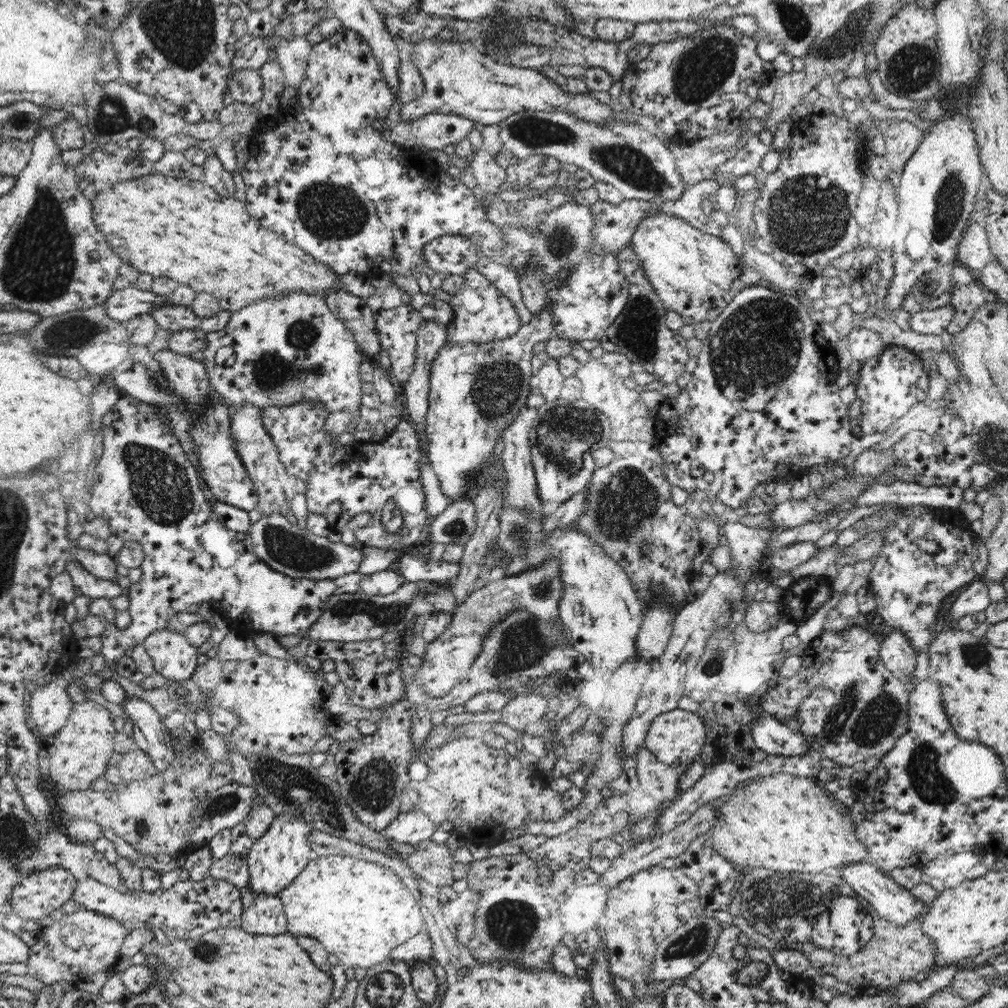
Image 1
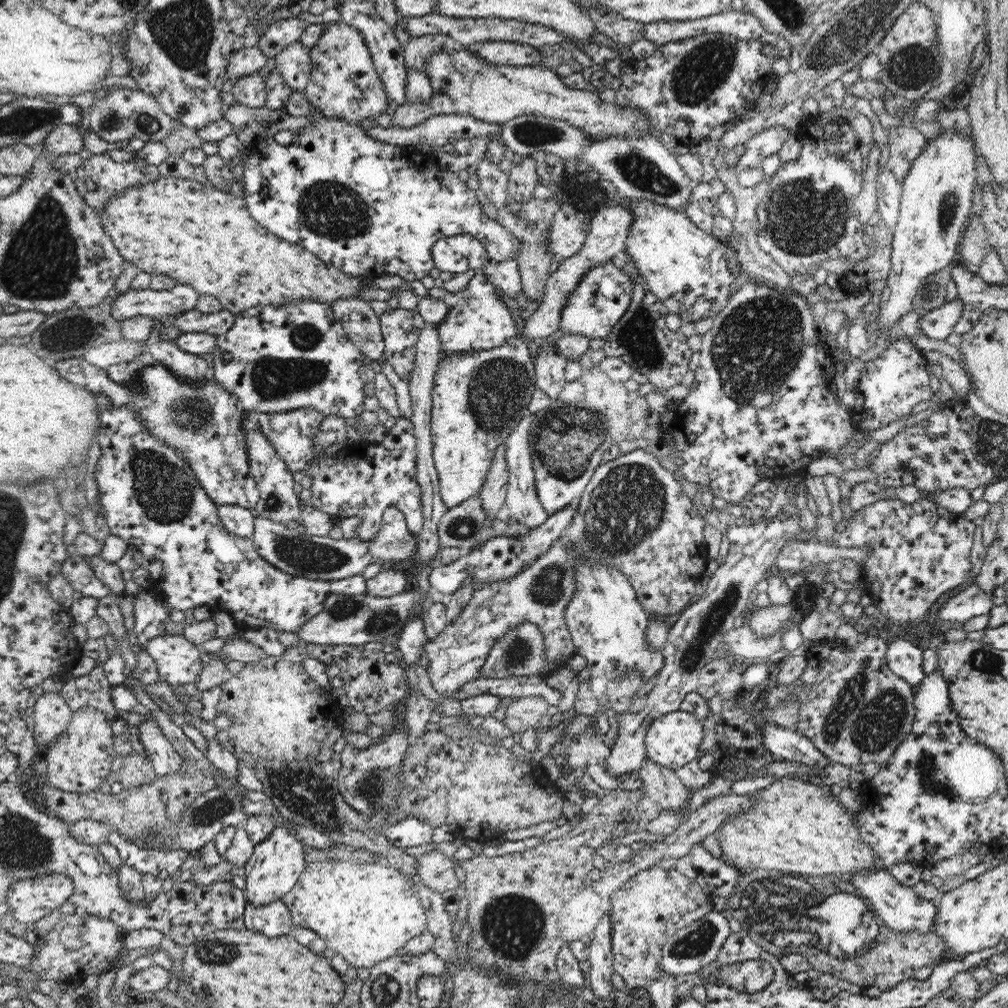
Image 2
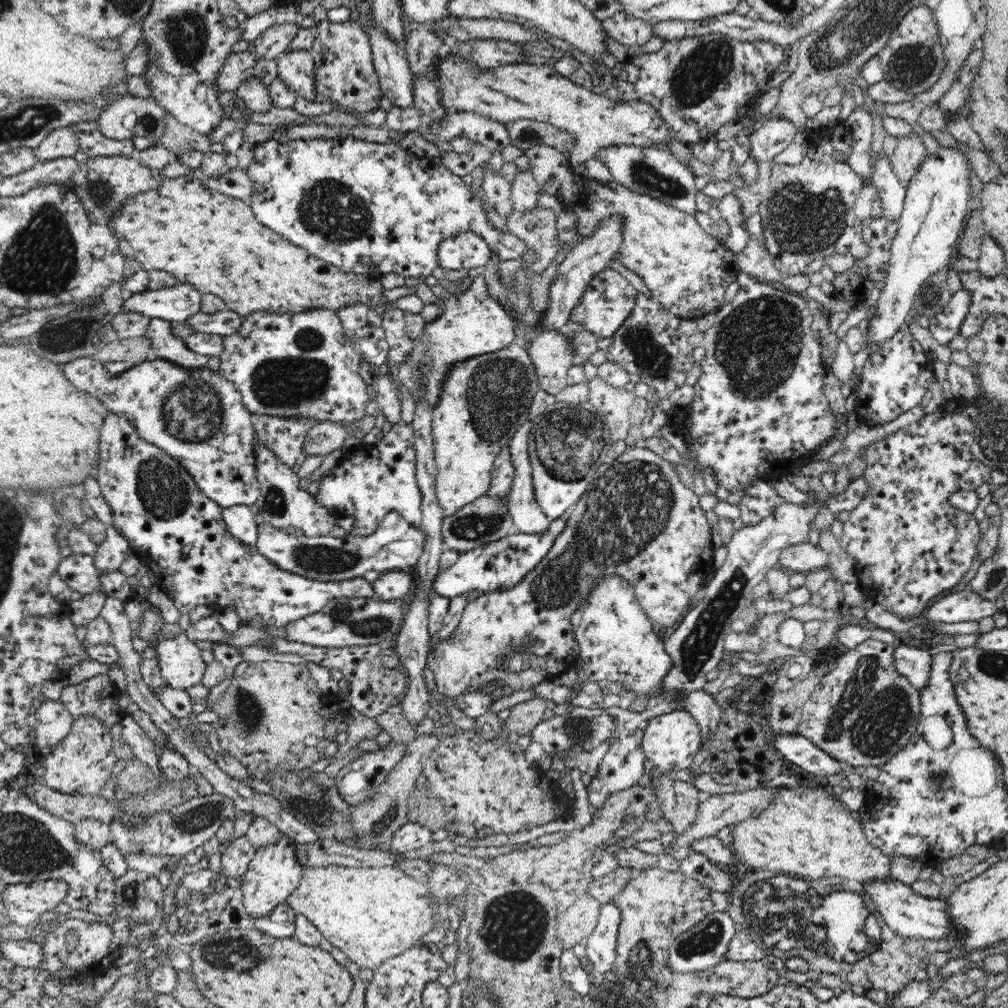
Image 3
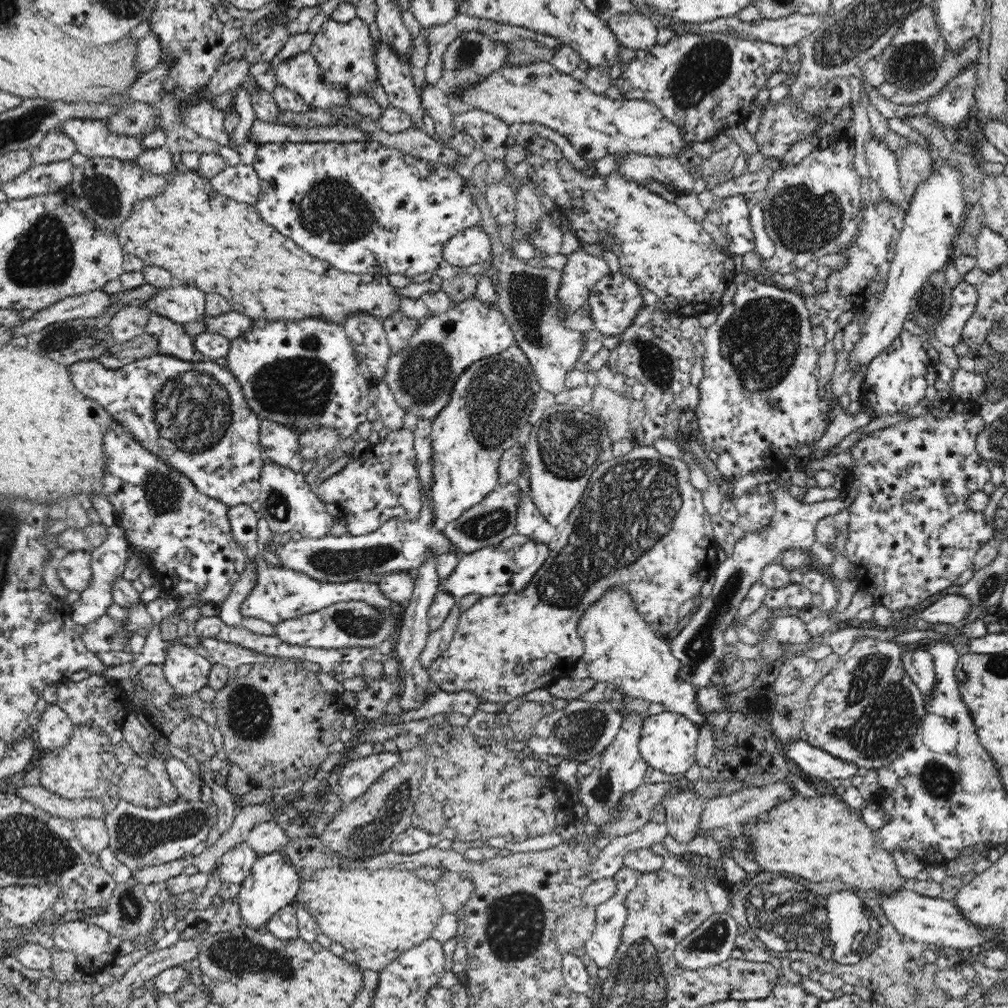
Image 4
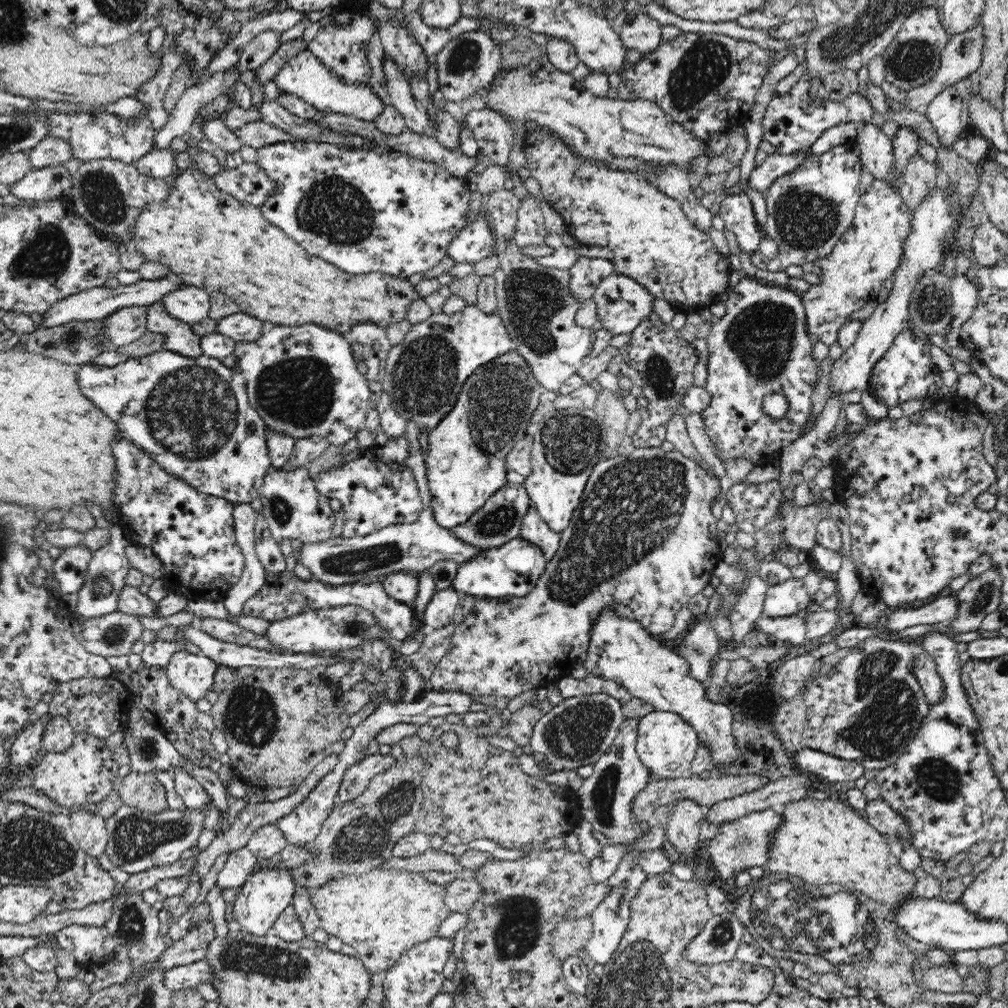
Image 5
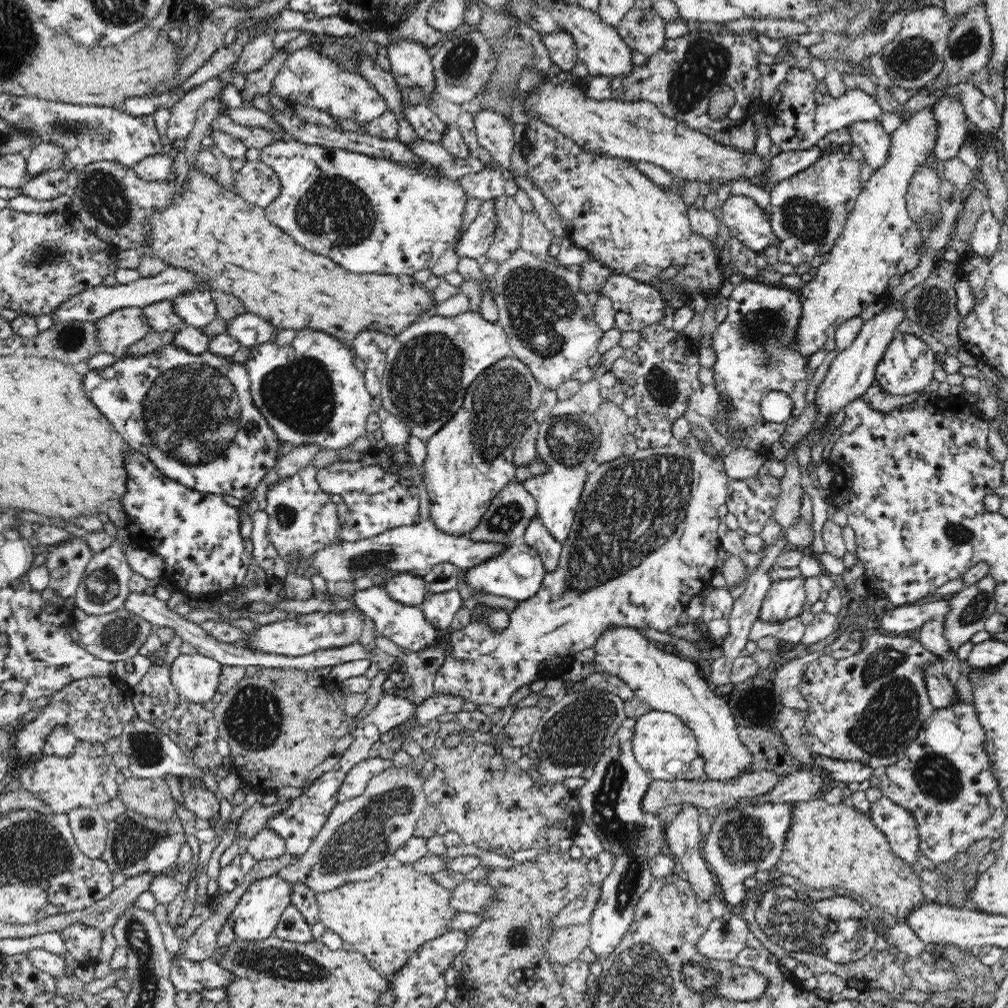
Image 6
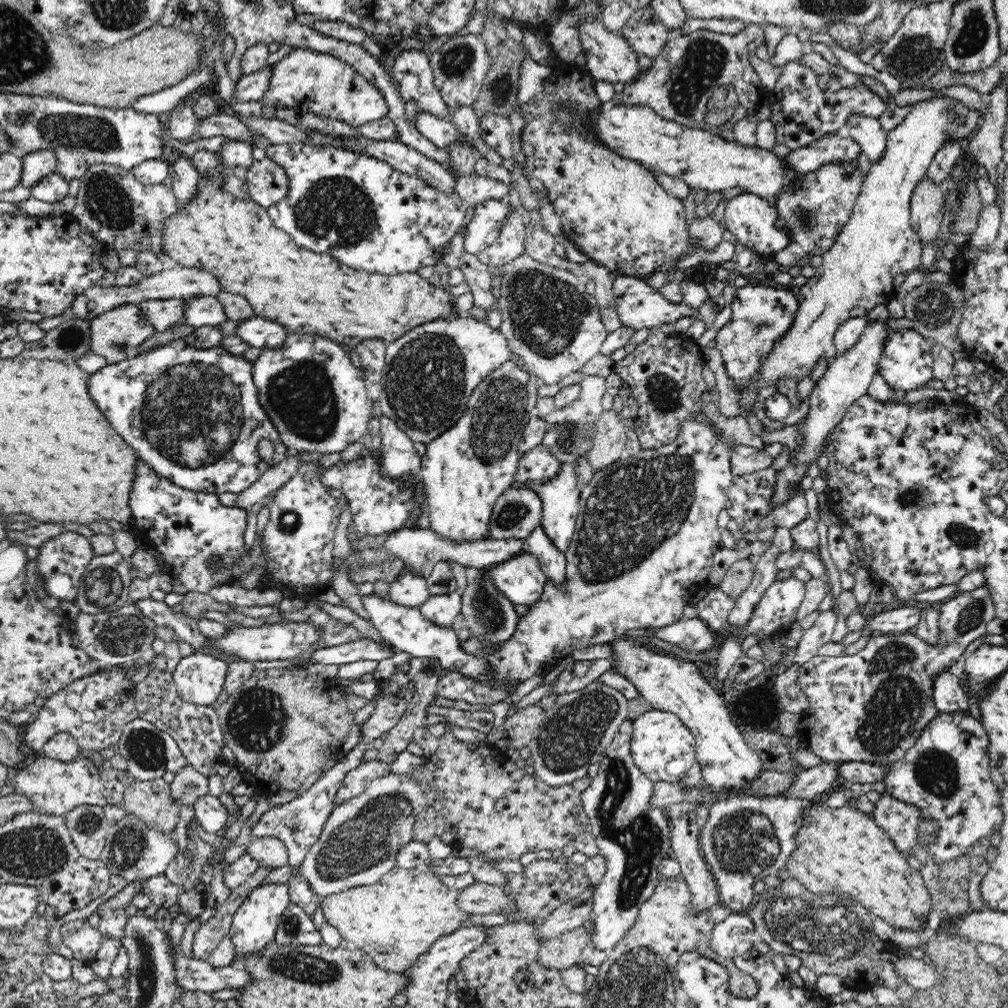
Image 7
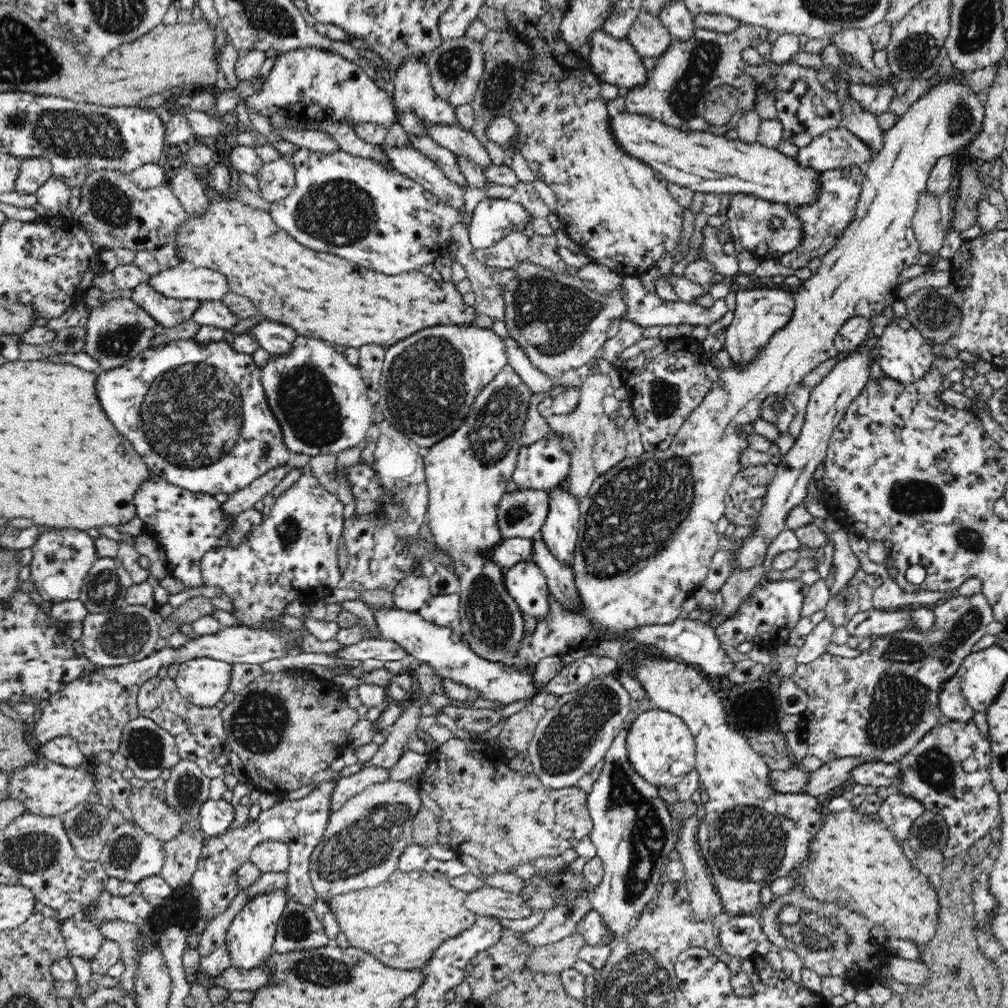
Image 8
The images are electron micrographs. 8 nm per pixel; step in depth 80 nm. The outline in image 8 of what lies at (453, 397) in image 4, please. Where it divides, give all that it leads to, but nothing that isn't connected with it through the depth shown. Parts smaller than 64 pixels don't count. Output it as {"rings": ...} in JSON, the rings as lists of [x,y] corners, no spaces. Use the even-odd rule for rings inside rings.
{"rings":[[[506,364],[500,372],[484,388],[478,392],[478,396],[472,402],[469,414],[458,430],[450,433],[436,444],[424,450],[424,472],[426,486],[428,487],[429,500],[426,522],[434,534],[434,541],[441,550],[454,561],[455,571],[459,574],[460,610],[459,618],[462,622],[462,632],[467,638],[469,647],[480,658],[492,662],[512,664],[522,632],[524,620],[522,620],[521,608],[506,591],[502,581],[503,568],[492,563],[486,557],[486,550],[494,544],[498,544],[503,538],[498,533],[496,523],[496,510],[502,496],[506,494],[508,482],[510,482],[519,455],[520,439],[525,425],[527,412],[532,404],[534,392],[512,366]]]}

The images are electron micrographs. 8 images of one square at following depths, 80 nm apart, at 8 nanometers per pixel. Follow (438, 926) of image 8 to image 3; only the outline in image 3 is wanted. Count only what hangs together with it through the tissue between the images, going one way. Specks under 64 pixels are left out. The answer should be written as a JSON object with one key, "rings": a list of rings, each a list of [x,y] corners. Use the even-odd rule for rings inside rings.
{"rings":[[[336,862],[330,866],[305,867],[300,884],[286,901],[294,909],[294,915],[306,917],[318,927],[324,940],[328,940],[333,947],[340,948],[360,970],[371,971],[389,958],[414,947],[424,934],[436,926],[440,914],[444,912],[430,894],[426,882],[410,878],[406,872],[390,865],[350,867],[346,862]]]}

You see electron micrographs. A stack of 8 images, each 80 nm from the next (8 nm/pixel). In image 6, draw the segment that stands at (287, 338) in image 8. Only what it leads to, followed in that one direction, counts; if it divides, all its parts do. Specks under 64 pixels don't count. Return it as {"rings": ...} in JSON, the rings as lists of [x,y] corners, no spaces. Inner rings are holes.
{"rings":[[[244,313],[234,316],[232,320],[226,321],[226,333],[234,337],[242,347],[250,349],[255,345],[265,344],[276,332],[276,327],[264,318]]]}

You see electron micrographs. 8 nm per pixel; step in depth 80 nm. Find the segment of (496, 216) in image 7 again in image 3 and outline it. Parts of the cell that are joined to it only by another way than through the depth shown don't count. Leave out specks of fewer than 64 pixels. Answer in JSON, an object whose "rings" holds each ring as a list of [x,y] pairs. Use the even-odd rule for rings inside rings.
{"rings":[[[470,231],[442,240],[438,248],[438,265],[447,271],[460,271],[463,268],[481,271],[490,258],[489,245]]]}

